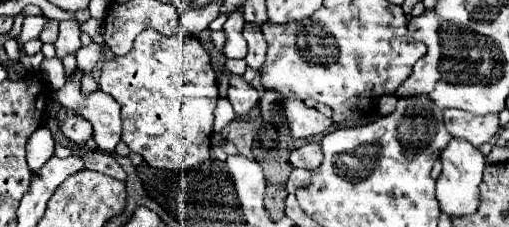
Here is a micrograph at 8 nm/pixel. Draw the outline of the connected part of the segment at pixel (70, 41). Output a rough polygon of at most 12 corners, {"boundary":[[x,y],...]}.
{"boundary":[[59,23],[55,41],[57,57],[63,61],[81,47],[79,23]]}

